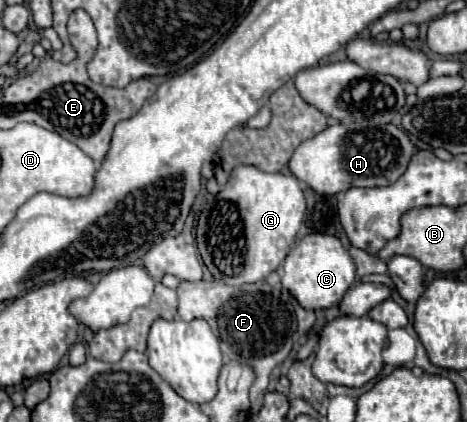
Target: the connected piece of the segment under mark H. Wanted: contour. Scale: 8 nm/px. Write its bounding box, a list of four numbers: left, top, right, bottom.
[289,121,417,195]

